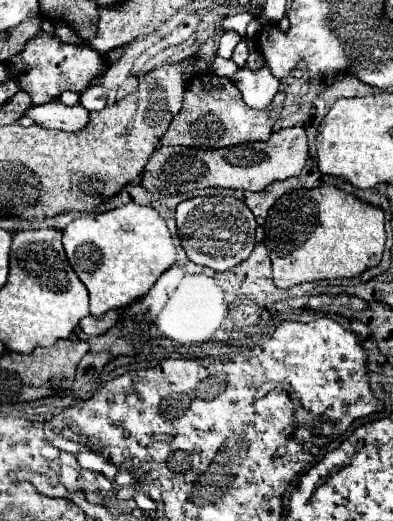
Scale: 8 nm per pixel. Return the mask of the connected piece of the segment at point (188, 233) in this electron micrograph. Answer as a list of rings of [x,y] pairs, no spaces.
[[[206,195],[178,203],[176,207],[178,237],[190,261],[214,271],[228,271],[242,263],[254,249],[256,221],[244,201],[232,195]]]

